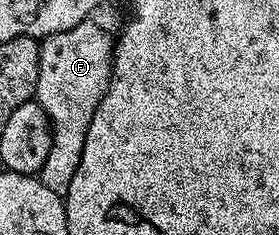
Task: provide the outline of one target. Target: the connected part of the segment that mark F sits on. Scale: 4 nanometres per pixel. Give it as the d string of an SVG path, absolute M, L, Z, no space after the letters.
M95 21L78 23L73 29L59 31L42 40L39 48L39 72L34 102L45 109L51 123L49 157L37 173L37 178L49 189L66 192L77 165L81 165L81 149L85 149L85 133L89 133L89 121L97 113L97 105L105 97L111 84L113 39L106 35Z

